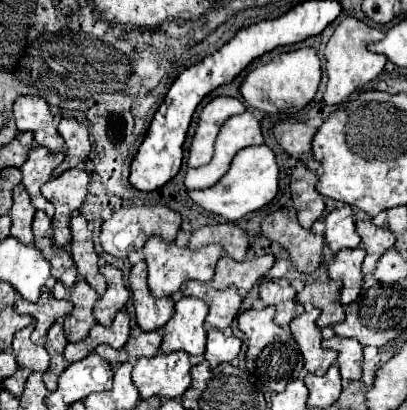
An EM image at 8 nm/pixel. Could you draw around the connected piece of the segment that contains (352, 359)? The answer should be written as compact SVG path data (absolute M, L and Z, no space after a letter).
M332 337L322 341L322 347L338 351L338 367L342 379L360 379L362 375L362 345L354 339Z

